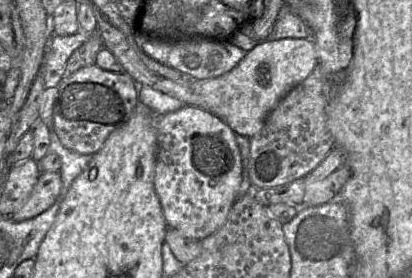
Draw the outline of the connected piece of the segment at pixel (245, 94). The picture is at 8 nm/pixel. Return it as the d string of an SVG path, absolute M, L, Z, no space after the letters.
M267 39L258 43L231 71L217 78L195 80L193 90L202 95L207 111L223 120L235 134L252 138L270 112L314 70L318 57L313 40Z

